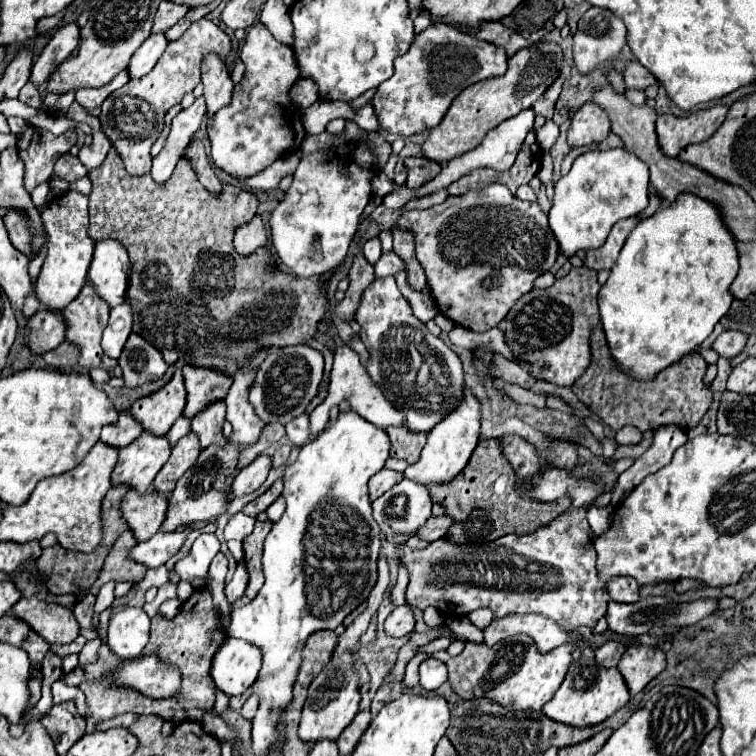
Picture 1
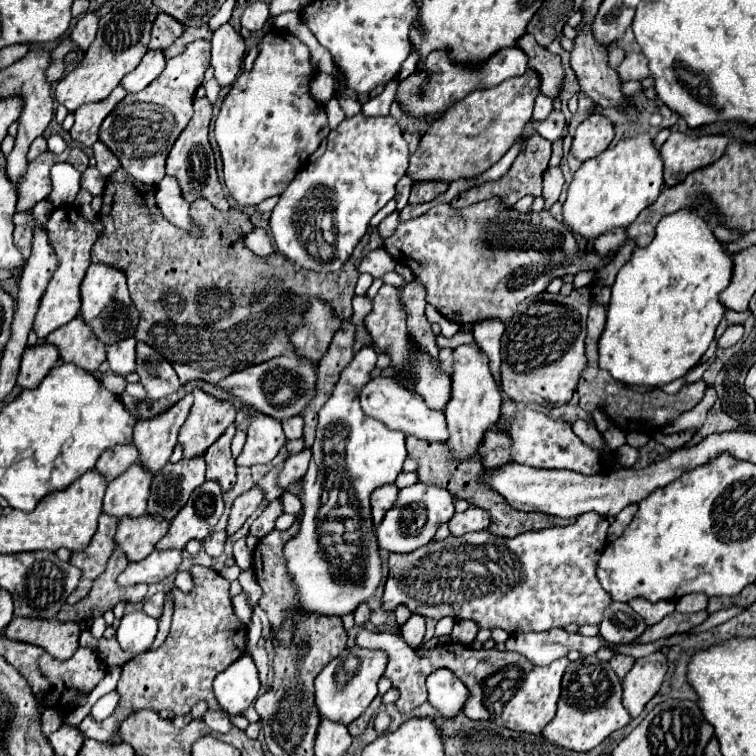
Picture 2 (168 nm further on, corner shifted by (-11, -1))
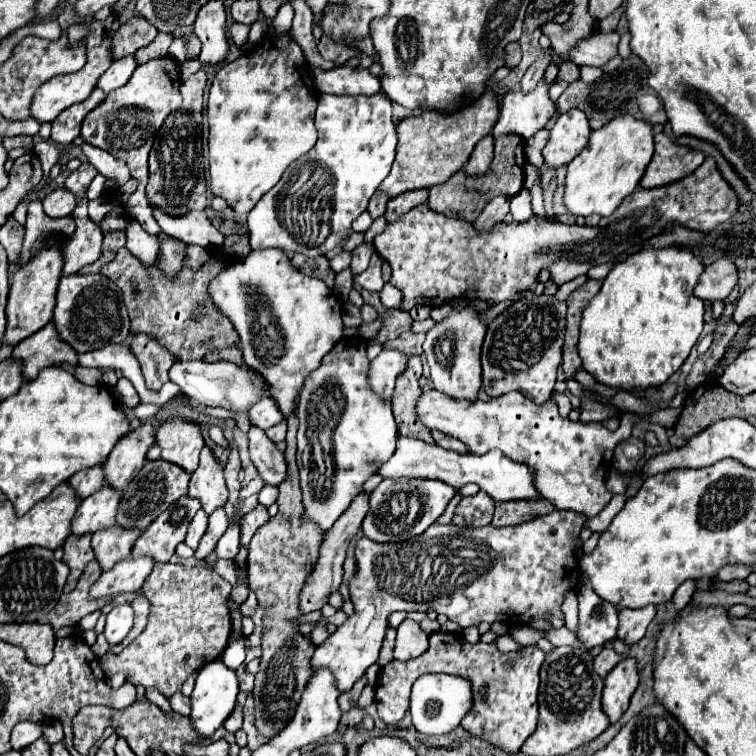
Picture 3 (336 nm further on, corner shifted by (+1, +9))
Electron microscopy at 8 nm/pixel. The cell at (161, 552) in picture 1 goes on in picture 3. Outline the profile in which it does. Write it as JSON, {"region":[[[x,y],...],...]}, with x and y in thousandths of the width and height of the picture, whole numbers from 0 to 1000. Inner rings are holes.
{"region":[[[201,738],[161,741],[148,754],[135,757],[135,762],[122,772],[119,791],[156,788],[161,783],[183,783],[196,759],[201,757]]]}

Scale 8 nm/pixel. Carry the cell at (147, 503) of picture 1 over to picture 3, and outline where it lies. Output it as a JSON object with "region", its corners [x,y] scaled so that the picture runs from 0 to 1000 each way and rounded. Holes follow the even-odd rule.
{"region":[[[156,696],[132,701],[132,706],[124,706],[122,728],[132,751],[146,754],[153,743],[172,738],[175,722],[183,709],[185,709],[185,701],[159,701]]]}

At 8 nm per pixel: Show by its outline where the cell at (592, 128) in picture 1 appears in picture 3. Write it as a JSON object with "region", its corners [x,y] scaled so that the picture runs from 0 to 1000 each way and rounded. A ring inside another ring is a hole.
{"region":[[[759,143],[738,153],[733,169],[728,172],[728,183],[717,198],[720,217],[730,225],[749,220],[772,198],[772,193],[778,190],[778,180],[780,167],[770,146]]]}

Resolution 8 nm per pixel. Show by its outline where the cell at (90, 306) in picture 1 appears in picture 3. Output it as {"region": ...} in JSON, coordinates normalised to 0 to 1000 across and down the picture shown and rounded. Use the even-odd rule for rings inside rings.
{"region":[[[69,426],[61,429],[48,442],[29,450],[19,463],[16,474],[29,479],[29,497],[34,505],[45,503],[56,487],[79,484],[79,481],[101,481],[103,468],[74,447],[74,437],[69,437]]]}

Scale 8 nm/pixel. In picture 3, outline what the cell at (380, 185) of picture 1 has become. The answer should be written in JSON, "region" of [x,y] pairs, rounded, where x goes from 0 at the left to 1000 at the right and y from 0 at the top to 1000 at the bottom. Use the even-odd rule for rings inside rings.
{"region":[[[714,106],[714,111],[701,122],[672,119],[664,132],[661,156],[651,172],[653,183],[661,183],[664,177],[701,183],[706,175],[717,172],[735,148],[730,132],[725,130],[725,116],[728,111]]]}

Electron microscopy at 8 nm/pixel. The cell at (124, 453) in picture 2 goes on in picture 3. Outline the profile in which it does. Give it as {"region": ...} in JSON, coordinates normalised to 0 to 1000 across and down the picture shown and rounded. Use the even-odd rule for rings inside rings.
{"region":[[[127,616],[122,622],[106,622],[106,627],[98,627],[95,632],[90,632],[90,643],[101,651],[103,661],[122,656],[127,648],[138,643],[132,640],[132,622],[135,616]]]}

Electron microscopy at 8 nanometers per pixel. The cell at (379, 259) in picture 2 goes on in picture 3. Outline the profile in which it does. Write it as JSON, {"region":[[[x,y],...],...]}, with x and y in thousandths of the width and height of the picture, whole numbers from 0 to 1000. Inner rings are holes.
{"region":[[[447,333],[444,339],[439,339],[437,341],[437,354],[442,357],[442,360],[450,360],[450,357],[455,357],[455,354],[460,354],[463,352],[463,333]]]}

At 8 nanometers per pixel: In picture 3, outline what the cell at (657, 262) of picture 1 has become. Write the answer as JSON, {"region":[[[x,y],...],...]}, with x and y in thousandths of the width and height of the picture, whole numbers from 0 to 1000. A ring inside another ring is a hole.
{"region":[[[857,328],[812,352],[796,384],[770,413],[765,468],[772,489],[780,492],[788,505],[828,519],[876,511],[905,481],[929,439],[931,399],[915,389],[929,360],[929,347],[918,336],[910,336],[910,331],[897,328]]]}

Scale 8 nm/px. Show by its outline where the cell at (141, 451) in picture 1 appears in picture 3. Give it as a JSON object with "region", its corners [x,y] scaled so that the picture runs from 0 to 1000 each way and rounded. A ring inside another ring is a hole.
{"region":[[[135,643],[127,653],[122,653],[122,659],[111,659],[111,664],[106,664],[95,685],[93,706],[111,709],[111,706],[124,706],[130,701],[151,696],[156,664],[159,664],[159,651],[138,648]]]}

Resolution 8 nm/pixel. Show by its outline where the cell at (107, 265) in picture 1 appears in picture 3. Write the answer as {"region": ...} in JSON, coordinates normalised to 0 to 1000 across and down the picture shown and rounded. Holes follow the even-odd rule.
{"region":[[[135,362],[85,365],[74,386],[74,407],[69,421],[77,447],[95,458],[103,468],[138,460],[143,455],[164,455],[172,442],[167,402],[153,376]]]}

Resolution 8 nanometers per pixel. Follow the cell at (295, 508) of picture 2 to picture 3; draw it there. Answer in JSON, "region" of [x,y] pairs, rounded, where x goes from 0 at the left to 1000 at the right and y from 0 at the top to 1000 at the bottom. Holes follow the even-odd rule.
{"region":[[[349,643],[349,646],[341,651],[341,667],[352,669],[352,672],[354,672],[357,667],[362,667],[365,659],[368,659],[368,646],[365,646],[365,643]]]}

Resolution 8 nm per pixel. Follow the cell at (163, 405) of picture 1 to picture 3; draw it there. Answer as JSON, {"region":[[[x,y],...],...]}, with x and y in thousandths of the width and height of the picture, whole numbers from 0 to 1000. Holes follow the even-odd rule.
{"region":[[[190,558],[153,587],[153,595],[148,595],[143,611],[138,611],[138,640],[153,648],[169,643],[193,611],[193,598],[204,587],[204,566],[206,558]]]}

